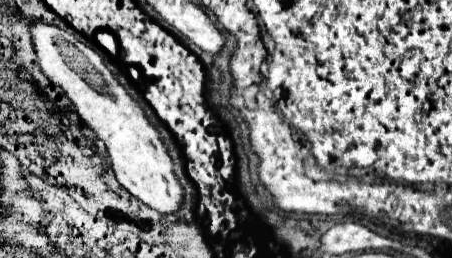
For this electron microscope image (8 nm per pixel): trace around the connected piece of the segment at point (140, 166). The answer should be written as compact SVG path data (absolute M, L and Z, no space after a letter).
M31 19L29 21L29 33L31 33L37 65L41 67L43 75L53 85L57 85L57 87L63 89L63 93L75 105L75 111L81 117L81 121L105 143L109 159L111 159L111 167L113 167L113 173L115 173L117 181L133 197L137 197L139 201L143 201L145 205L149 205L151 209L155 209L159 213L175 213L175 211L179 211L181 201L183 201L183 189L181 189L177 177L173 175L173 163L171 163L171 157L167 155L167 149L165 149L163 141L159 139L157 129L145 117L143 109L129 97L129 93L119 85L119 81L115 79L115 75L105 67L101 55L97 55L91 47L87 47L79 39L75 39L69 31L65 31L65 29L57 27L57 25L45 23L41 19Z

